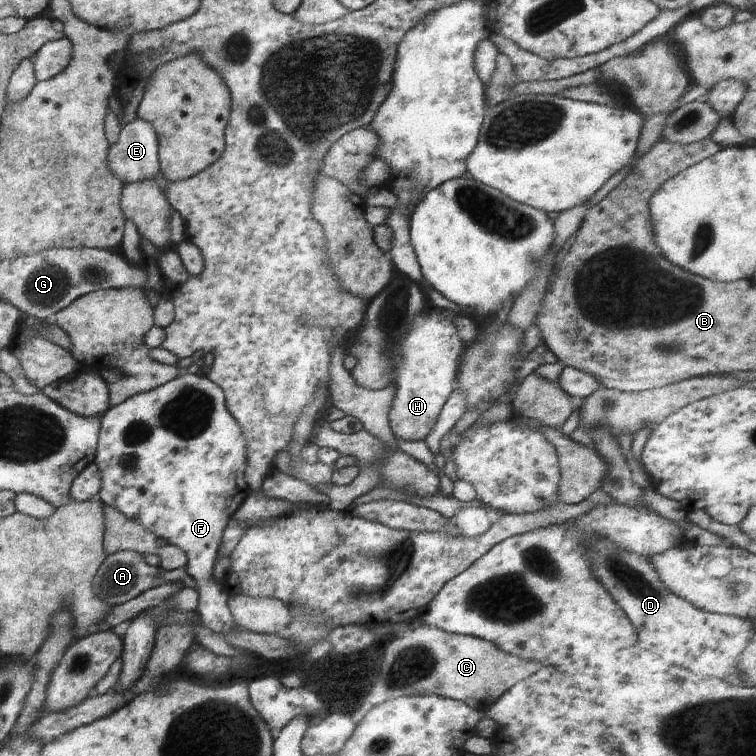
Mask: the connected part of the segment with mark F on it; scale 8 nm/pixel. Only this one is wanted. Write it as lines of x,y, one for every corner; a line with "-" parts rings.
182,371
170,382
151,391
127,398
122,404
106,409
101,416
99,439
95,454
95,463
101,472
101,487
97,494
97,500
100,500
104,505
115,508
126,519
131,519
134,523
139,523
156,537
164,538
167,543
177,546
186,553
188,559
186,564
188,565
187,573
198,583
199,589
197,593
199,594
199,603
196,607
196,612
199,615
200,621
206,629
218,632
218,634
224,634
225,636
231,633
238,633
240,635
244,630
234,622
234,617
231,615
228,606
227,598
232,588
227,584
214,580
213,568
216,564
214,560
216,560
216,550
218,550
222,532
224,532
224,529
228,526
228,522
230,522
230,519
233,518
239,506
242,506
242,503
250,493
250,487
245,481
246,455
247,442
241,433
238,421
228,412
224,391
215,382
212,382
207,376
203,376
202,374
191,374

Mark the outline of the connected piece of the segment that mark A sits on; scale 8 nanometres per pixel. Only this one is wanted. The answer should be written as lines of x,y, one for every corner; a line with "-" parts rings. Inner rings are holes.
119,550
111,555
106,555
100,563
99,569
93,578
95,596
102,599
110,607
124,604
148,589
164,583
160,578
160,566
148,565
141,554
134,551

